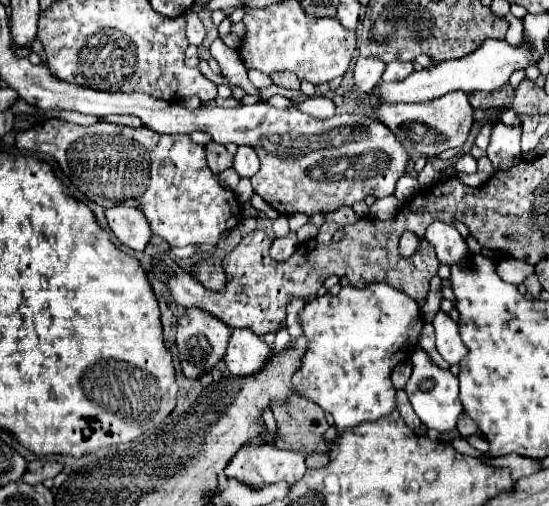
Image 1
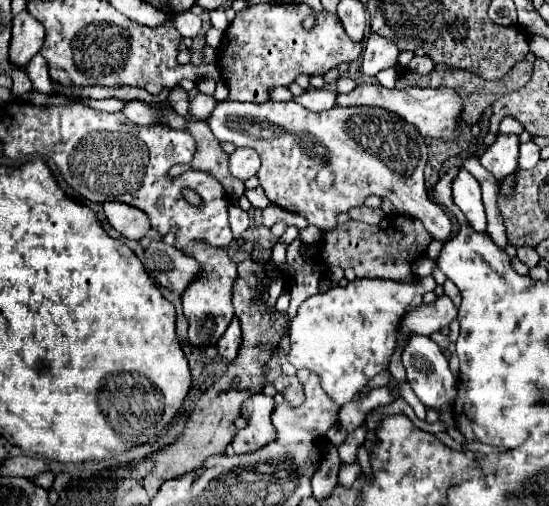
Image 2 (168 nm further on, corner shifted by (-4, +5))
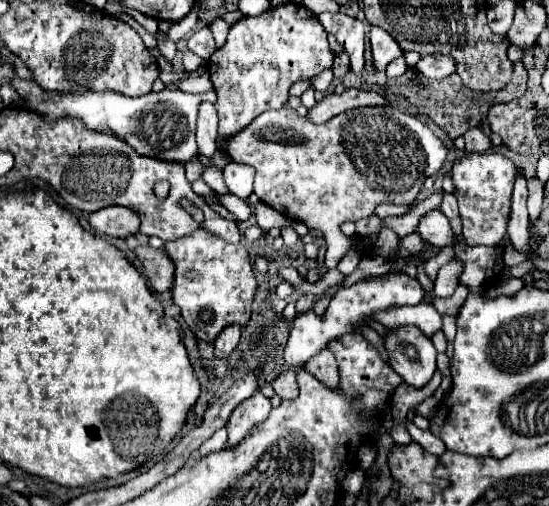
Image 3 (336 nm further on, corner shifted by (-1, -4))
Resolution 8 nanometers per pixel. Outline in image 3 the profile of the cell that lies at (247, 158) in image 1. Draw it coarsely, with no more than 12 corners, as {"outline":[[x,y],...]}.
{"outline":[[229,161],[223,179],[231,195],[253,193],[255,171]]}

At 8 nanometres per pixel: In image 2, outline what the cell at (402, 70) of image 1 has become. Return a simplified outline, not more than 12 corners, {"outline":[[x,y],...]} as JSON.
{"outline":[[414,56],[406,70],[430,74],[434,64],[428,56]]}

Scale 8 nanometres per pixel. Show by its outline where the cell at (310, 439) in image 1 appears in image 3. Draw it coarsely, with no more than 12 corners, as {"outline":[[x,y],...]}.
{"outline":[[283,371],[273,383],[281,399],[297,397],[295,371]]}

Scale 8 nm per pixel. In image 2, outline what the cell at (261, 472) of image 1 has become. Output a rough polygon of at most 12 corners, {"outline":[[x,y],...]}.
{"outline":[[266,394],[244,402],[248,426],[232,440],[234,454],[256,452],[276,440]]}

